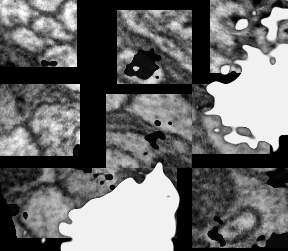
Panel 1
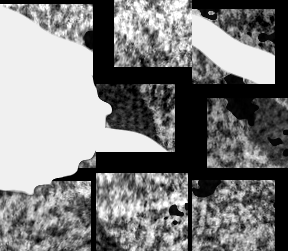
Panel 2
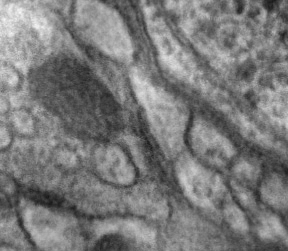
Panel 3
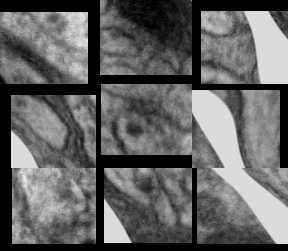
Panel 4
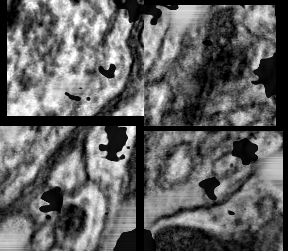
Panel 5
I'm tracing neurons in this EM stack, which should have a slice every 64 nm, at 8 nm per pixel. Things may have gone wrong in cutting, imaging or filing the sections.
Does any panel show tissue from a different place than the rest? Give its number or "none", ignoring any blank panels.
2

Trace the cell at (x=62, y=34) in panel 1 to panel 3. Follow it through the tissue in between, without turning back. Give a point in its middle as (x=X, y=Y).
(x=239, y=192)

